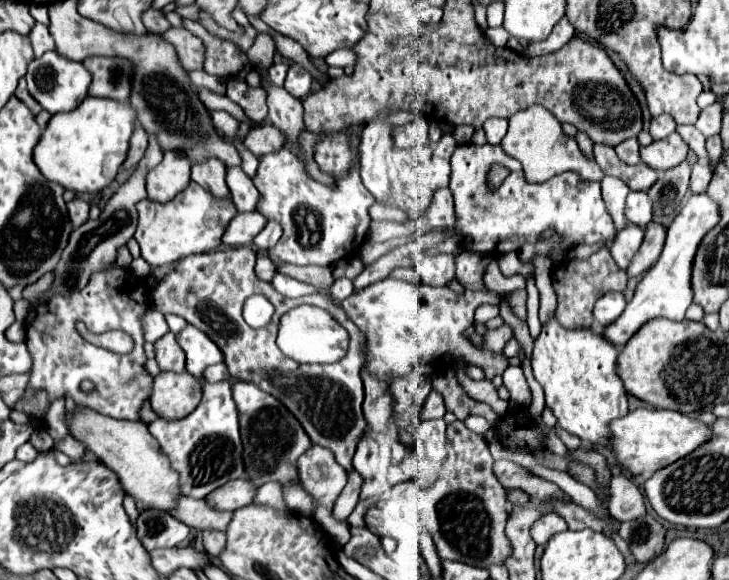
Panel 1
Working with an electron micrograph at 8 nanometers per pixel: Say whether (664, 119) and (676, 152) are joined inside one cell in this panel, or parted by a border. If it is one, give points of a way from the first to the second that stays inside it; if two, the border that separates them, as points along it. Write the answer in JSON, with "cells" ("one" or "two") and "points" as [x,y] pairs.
{"cells":"two","points":[[653,141],[663,140],[663,138],[667,138],[667,136],[670,136],[673,132],[676,131]]}

